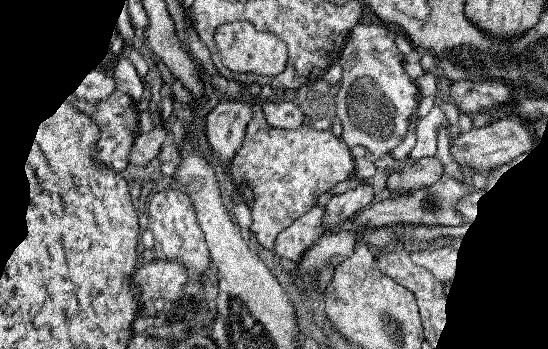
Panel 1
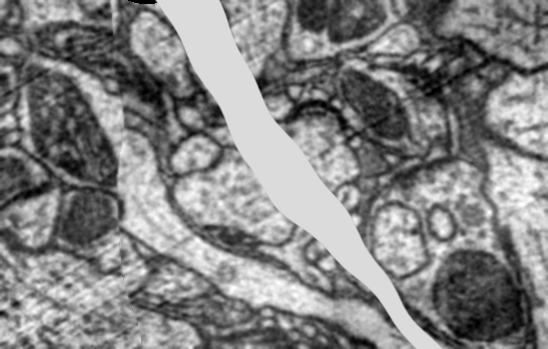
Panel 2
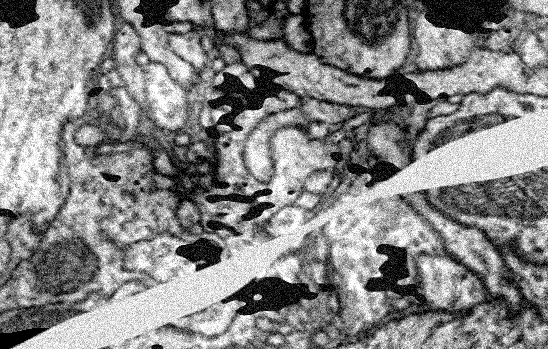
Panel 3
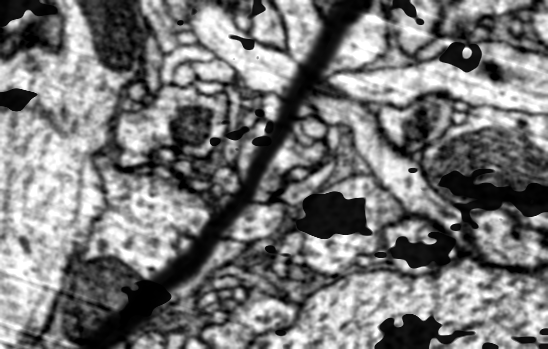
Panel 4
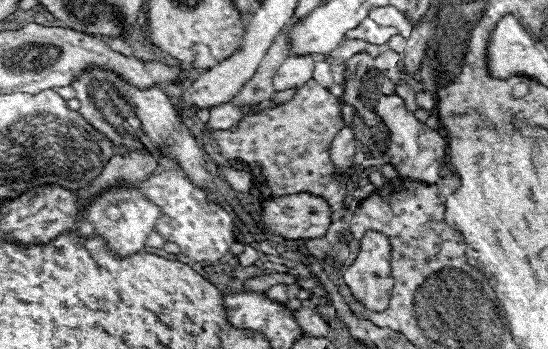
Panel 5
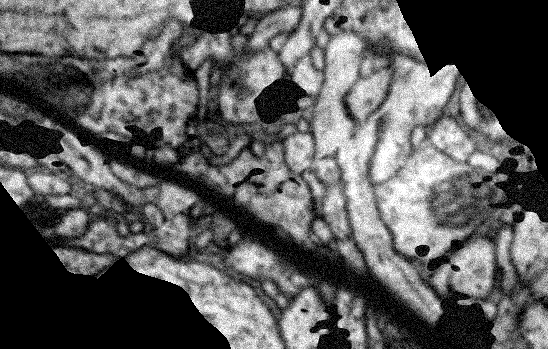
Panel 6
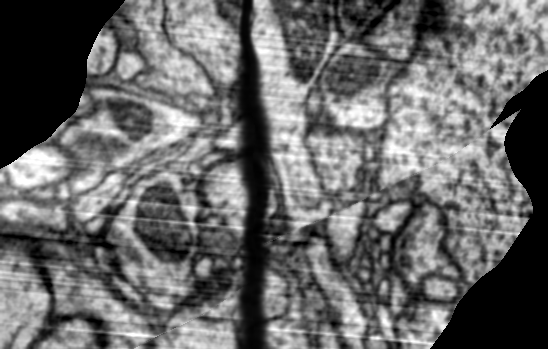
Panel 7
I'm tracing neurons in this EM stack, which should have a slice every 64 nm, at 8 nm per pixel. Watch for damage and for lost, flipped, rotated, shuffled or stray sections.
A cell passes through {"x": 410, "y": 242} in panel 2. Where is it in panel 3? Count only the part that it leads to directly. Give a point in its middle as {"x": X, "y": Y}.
{"x": 167, "y": 259}

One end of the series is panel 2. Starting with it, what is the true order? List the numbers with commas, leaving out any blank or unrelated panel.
2, 7, 1, 5, 4, 6, 3

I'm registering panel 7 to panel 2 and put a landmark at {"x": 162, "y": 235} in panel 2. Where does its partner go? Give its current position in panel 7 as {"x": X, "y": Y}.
{"x": 286, "y": 126}

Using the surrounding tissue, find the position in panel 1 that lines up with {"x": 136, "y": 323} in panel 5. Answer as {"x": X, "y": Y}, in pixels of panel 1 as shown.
{"x": 63, "y": 245}

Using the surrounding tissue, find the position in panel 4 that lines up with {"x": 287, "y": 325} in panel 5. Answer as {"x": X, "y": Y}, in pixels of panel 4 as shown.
{"x": 233, "y": 325}

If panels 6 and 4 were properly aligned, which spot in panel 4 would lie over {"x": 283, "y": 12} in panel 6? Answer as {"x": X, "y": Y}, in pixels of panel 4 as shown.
{"x": 145, "y": 64}

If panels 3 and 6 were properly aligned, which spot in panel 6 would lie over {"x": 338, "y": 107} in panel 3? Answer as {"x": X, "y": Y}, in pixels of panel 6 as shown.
{"x": 346, "y": 235}

